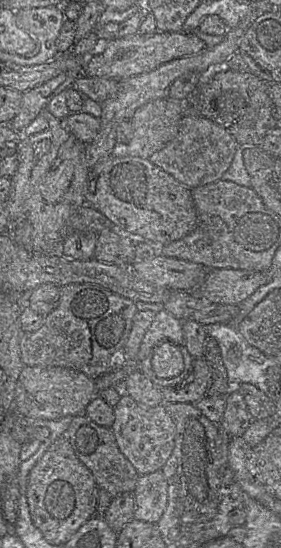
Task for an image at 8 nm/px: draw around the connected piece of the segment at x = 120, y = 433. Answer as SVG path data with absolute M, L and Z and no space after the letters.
M122 396L114 407L115 421L110 427L123 455L140 475L161 470L175 448L176 425L165 405L149 407L140 405L131 396Z

